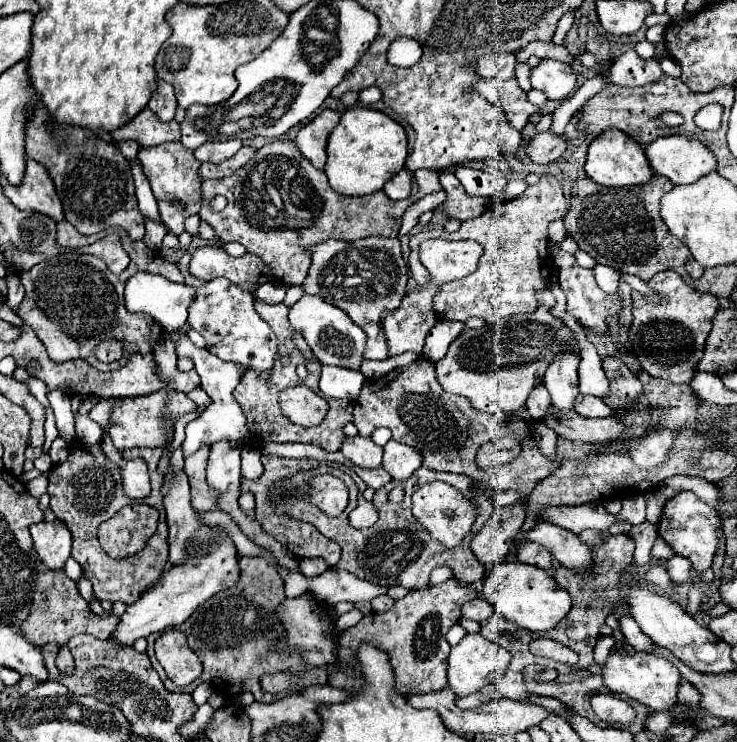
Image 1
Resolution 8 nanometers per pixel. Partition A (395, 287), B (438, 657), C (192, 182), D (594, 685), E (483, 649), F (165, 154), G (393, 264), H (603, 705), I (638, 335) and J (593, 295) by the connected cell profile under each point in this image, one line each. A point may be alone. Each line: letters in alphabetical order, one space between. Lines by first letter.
A G
B
C F
D
E
H
I
J

